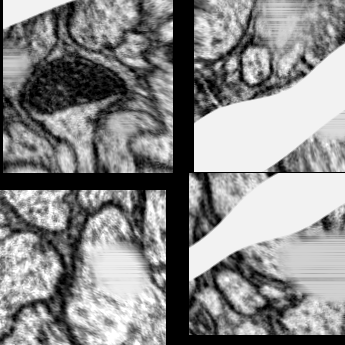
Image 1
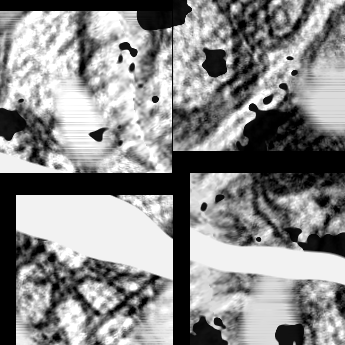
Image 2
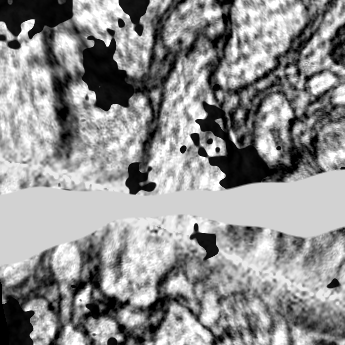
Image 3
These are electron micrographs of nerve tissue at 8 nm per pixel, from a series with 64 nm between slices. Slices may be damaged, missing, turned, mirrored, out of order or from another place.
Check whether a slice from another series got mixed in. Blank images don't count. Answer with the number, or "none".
none

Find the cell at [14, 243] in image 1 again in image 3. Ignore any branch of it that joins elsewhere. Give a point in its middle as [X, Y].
[112, 126]

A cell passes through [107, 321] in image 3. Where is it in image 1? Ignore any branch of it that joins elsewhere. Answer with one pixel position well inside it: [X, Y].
[242, 294]

